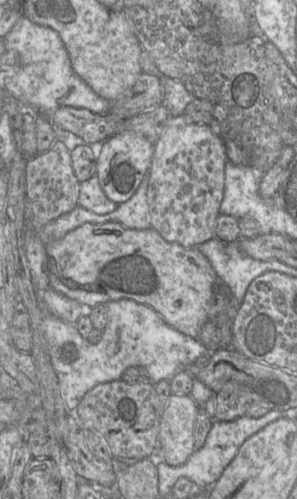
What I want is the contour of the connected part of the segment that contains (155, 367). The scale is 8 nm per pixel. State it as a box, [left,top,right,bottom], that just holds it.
[42,299,211,412]

